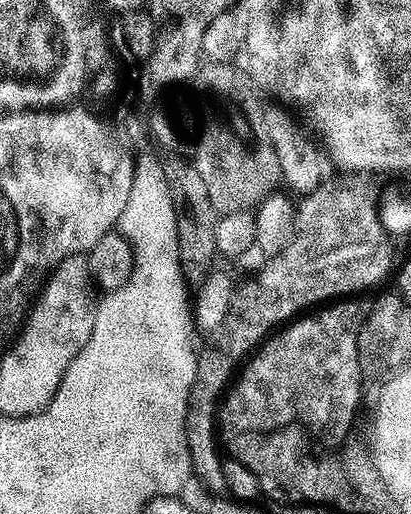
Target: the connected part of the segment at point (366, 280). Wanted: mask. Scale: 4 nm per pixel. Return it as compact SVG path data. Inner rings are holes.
M341 175L338 181L332 181L332 179L326 180L318 189L304 194L296 202L295 212L293 215L293 238L287 243L287 247L283 247L283 251L279 251L273 257L268 258L264 266L257 272L254 272L248 279L236 286L233 291L233 298L231 299L231 307L227 311L229 321L223 319L225 325L225 333L221 333L221 337L217 337L217 345L213 345L213 349L209 349L209 353L197 353L197 374L193 380L193 386L189 392L189 402L185 408L185 442L189 448L189 464L195 477L198 477L207 488L213 492L213 495L221 495L225 489L225 473L221 470L221 457L217 454L219 452L219 437L215 432L215 414L219 408L218 398L226 392L227 386L230 384L231 378L238 372L239 366L242 364L243 359L248 358L250 354L256 350L270 334L274 332L278 327L284 326L286 323L293 321L298 315L304 314L306 311L312 310L314 307L320 306L322 303L332 302L334 299L348 298L350 295L360 294L360 289L369 289L372 285L377 285L385 276L390 273L394 268L393 265L393 249L389 246L391 237L386 233L384 227L380 223L380 215L378 213L378 200L379 200L379 188L377 189L378 178L373 175ZM207 375L207 391L211 395L200 395L203 389L204 377Z

